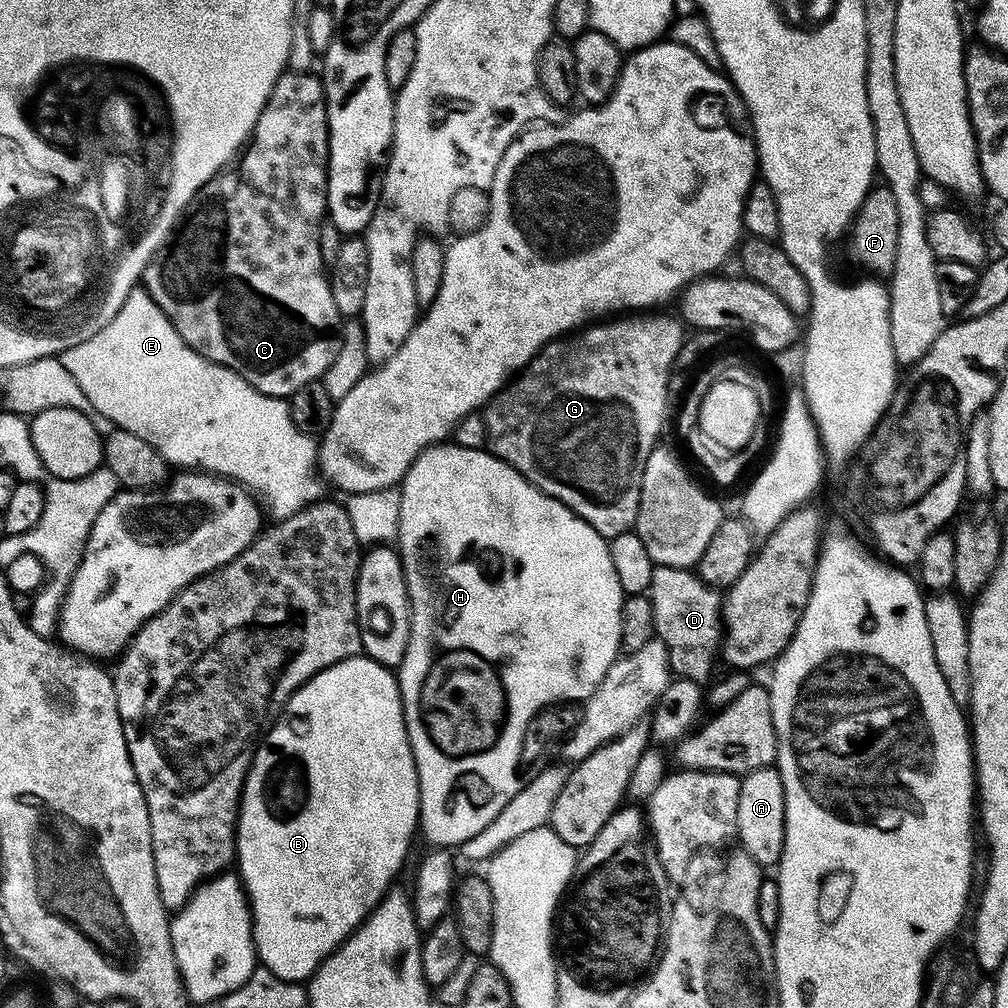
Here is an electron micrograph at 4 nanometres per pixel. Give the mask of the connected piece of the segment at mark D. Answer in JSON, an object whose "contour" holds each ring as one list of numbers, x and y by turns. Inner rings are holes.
{"contour":[[657,565,648,597,654,610,654,634,667,646,673,673,681,679,705,683,710,678,714,652,717,653,722,640,721,593,689,569]]}

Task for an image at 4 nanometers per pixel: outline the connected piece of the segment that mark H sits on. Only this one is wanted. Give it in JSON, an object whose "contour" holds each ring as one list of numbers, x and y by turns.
{"contour":[[441,442,433,444,431,448,426,448,422,455,410,466,410,470,404,475,400,489,400,535,398,537,398,551,400,561,404,564,404,577,408,587,408,604,412,607,412,625,410,626,410,642,404,655,404,661,400,663,398,669,398,683,400,685,400,701,404,707,404,725,408,731,408,741,414,754,416,763,416,773,420,783,420,818,418,821,418,832,422,837,429,840,429,845,437,848,451,849,453,846,465,844,474,834,486,830,490,822,518,794,516,788,516,752,520,752,520,732,524,732,524,720,532,716,532,708,536,704,544,704,544,700,552,700,552,696,588,696,606,678,606,670,618,659,618,653,621,651,620,646,620,615,624,605,626,594,620,588,618,574,614,574,614,562,610,562,608,553,608,540,599,536,581,516,575,516,562,502,558,502,552,496,548,496,542,489,535,488,530,481,518,470,514,470,506,462,502,462,498,457,492,455,491,451,484,448,467,448,455,442]]}

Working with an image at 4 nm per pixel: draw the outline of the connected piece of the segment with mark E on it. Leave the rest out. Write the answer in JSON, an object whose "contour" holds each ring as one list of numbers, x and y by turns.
{"contour":[[142,286,132,288,130,294,126,294,126,298,118,305,114,316,106,322,106,326,102,330,98,330,98,334,94,334,94,338,86,338,86,342,78,342,78,346,63,349,58,358,62,362,62,366,66,366,66,370,70,370,74,382,78,382,78,386,82,386,82,394,86,394,86,398,90,398,90,402,94,402,94,410,98,410,98,414,106,414,106,418,110,418,113,426,130,430,130,434,138,434,138,438,146,438,146,442,150,442,150,446,154,446,154,450,158,450,158,454,162,454,162,458,177,469,210,472,214,476,223,476,238,484,243,484,249,492,258,497,263,511,267,515,269,512,273,521,285,520,290,514,302,510,307,504,315,504,317,500,321,499,320,484,322,485,322,480,317,472,317,441,311,436,302,434,298,430,298,426,294,426,287,403,279,396,262,394,257,388,250,386,250,382,243,380,240,373,235,372,233,368,224,368,195,352,181,338,178,330,174,330,170,318,166,318,166,314,162,314,158,302,154,302,154,298,150,298,150,294]]}

